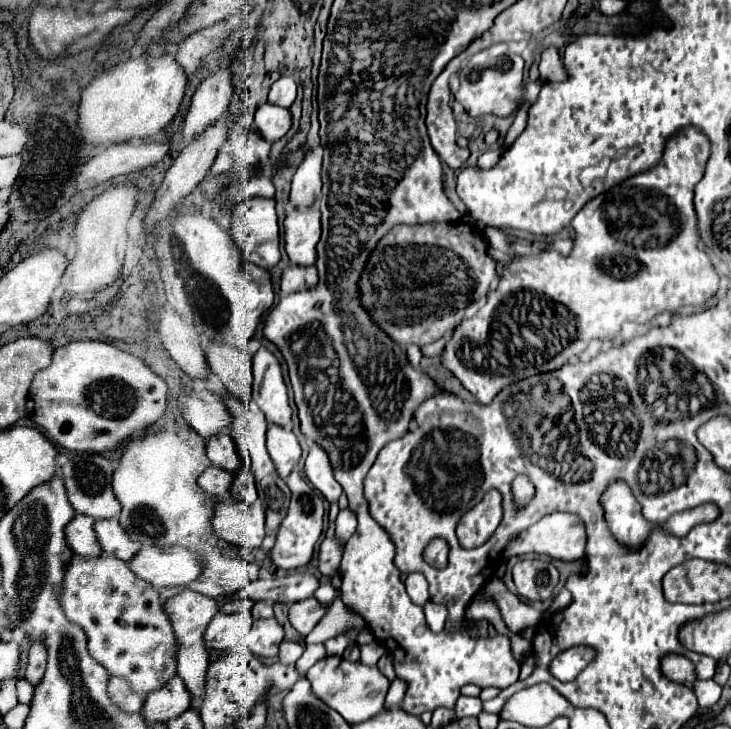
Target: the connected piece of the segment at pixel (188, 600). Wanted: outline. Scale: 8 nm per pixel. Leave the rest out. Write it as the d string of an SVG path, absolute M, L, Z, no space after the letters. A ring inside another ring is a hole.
M184 589L180 595L170 597L166 601L166 613L174 625L176 631L176 639L180 643L180 651L178 651L178 675L184 679L188 691L192 693L192 707L200 709L200 699L202 699L202 691L200 691L200 683L204 683L204 671L208 667L208 651L204 645L204 631L210 623L210 619L216 615L216 601L208 599L200 593L194 593L190 589Z

